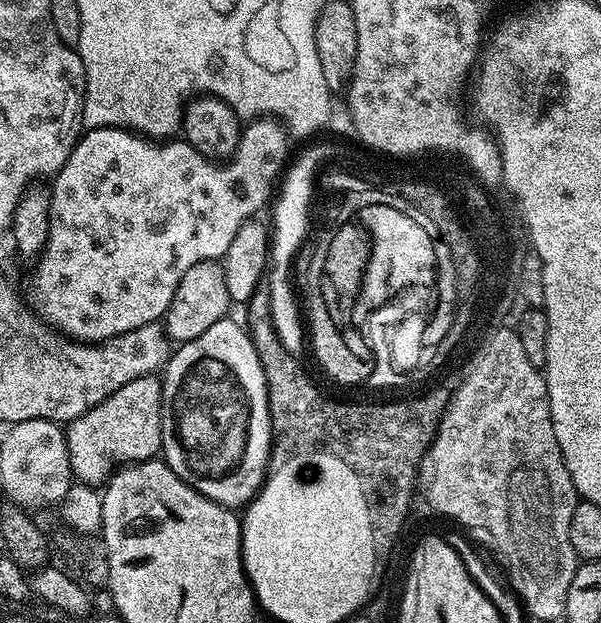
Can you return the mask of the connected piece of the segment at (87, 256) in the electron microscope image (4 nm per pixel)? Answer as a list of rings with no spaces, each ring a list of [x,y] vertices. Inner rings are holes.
[[[254,118],[243,127],[242,137],[233,156],[228,160],[215,162],[197,152],[185,138],[166,138],[159,142],[157,139],[143,136],[129,128],[91,128],[83,131],[78,137],[78,143],[74,145],[68,162],[64,162],[64,166],[52,180],[48,242],[41,256],[37,257],[38,269],[35,270],[34,277],[30,280],[28,300],[33,311],[37,312],[51,328],[61,332],[63,336],[83,342],[111,340],[120,334],[128,334],[140,326],[159,323],[165,317],[168,306],[176,294],[176,286],[180,286],[180,278],[184,278],[184,274],[188,274],[188,270],[192,270],[192,266],[209,260],[221,261],[232,245],[232,238],[236,237],[236,232],[240,230],[242,224],[257,217],[257,212],[266,203],[266,207],[271,203],[276,181],[283,175],[288,164],[286,151],[290,148],[289,139],[291,140],[291,137],[288,135],[283,121],[277,118]]]

